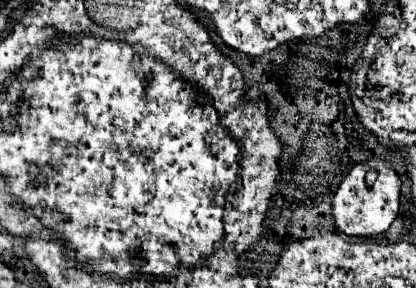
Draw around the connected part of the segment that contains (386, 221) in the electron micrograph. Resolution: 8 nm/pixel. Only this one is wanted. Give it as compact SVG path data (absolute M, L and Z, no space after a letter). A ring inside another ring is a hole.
M386 161L354 165L332 199L332 217L340 233L352 237L378 237L396 219L400 209L400 179Z

